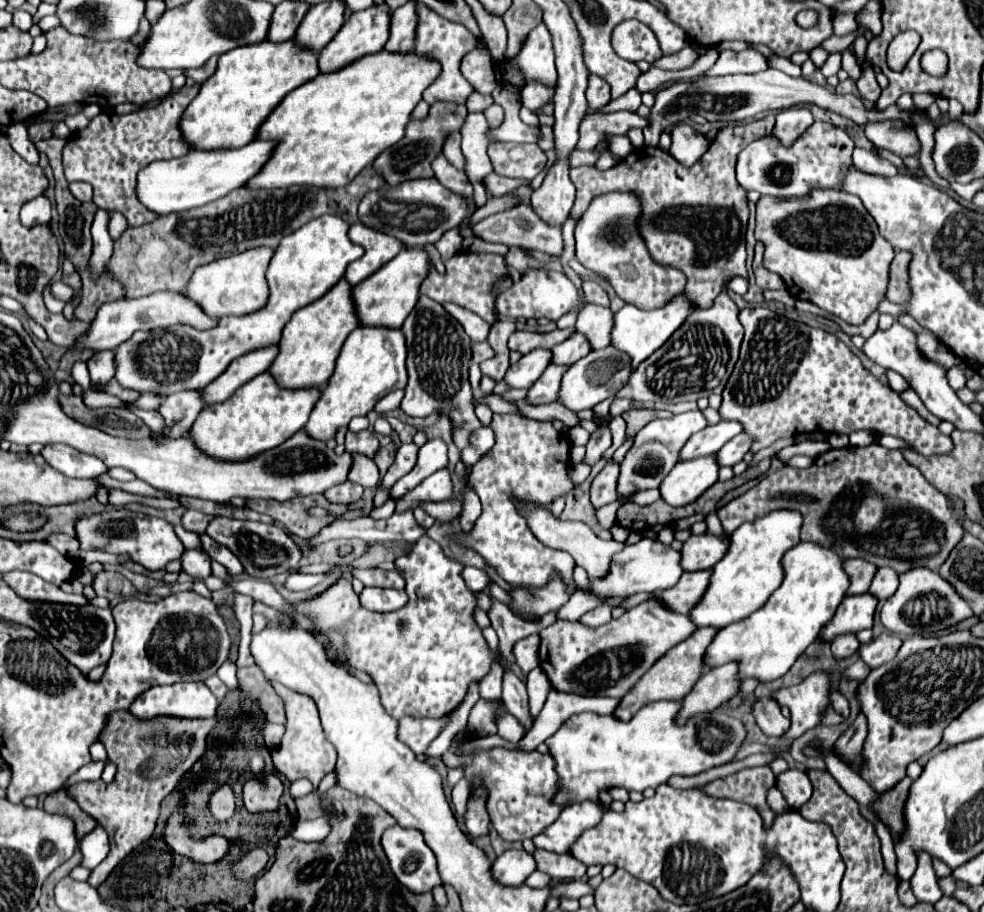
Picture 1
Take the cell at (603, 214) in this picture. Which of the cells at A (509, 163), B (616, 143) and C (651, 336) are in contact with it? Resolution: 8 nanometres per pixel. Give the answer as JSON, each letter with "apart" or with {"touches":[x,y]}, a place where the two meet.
{"A":"apart","B":"apart","C":{"touches":[654,308]}}

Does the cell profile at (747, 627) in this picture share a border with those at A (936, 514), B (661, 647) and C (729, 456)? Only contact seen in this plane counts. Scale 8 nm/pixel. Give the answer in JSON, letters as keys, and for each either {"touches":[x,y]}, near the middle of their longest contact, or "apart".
{"A":{"touches":[823,547]},"B":"apart","C":"apart"}

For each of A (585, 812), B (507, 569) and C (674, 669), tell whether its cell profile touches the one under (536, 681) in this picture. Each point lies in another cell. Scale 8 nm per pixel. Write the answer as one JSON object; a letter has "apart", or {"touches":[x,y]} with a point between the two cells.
{"A":"apart","B":"apart","C":"apart"}

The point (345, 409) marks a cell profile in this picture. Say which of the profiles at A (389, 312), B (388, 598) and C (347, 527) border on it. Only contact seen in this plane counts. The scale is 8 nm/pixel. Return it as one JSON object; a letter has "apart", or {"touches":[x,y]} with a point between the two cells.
{"A":{"touches":[379,327]},"B":"apart","C":"apart"}

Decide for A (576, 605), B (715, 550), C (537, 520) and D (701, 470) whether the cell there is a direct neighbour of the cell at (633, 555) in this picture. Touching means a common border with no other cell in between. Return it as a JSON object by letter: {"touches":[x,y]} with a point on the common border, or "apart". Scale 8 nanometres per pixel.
{"A":{"touches":[597,597]},"B":{"touches":[679,562]},"C":{"touches":[609,564]},"D":"apart"}

